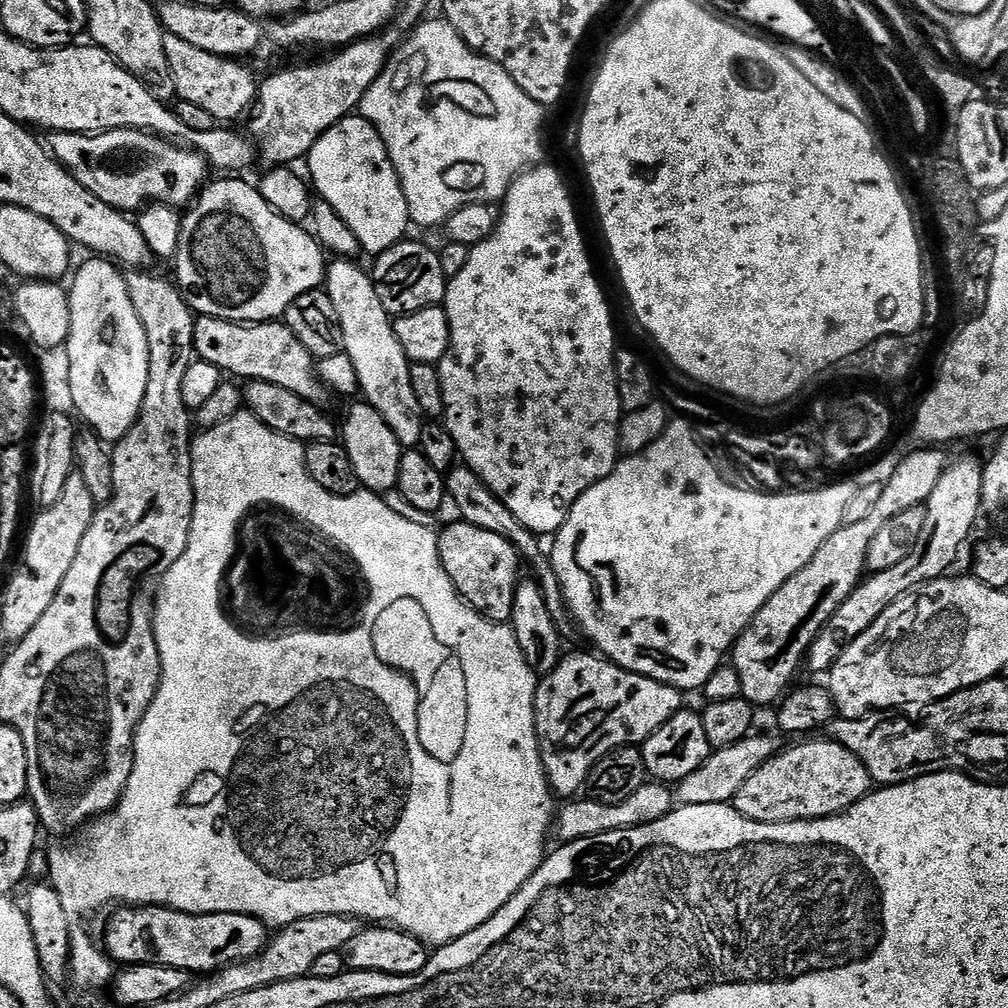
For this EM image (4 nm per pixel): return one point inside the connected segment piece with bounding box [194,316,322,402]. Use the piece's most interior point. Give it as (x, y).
(269, 352)

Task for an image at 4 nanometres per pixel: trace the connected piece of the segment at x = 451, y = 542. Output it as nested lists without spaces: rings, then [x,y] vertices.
[[[457,519],[455,523],[439,529],[436,537],[438,554],[442,558],[446,574],[450,574],[450,582],[454,582],[460,597],[485,620],[493,620],[495,624],[508,624],[514,610],[516,587],[522,579],[520,553],[513,544],[506,542],[506,538],[490,534],[490,530],[470,526],[461,519]]]

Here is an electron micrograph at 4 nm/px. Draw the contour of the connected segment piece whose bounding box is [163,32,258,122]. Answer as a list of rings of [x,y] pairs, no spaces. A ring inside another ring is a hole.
[[[165,33],[163,36],[166,60],[170,64],[171,74],[174,76],[176,96],[180,100],[188,101],[209,111],[218,122],[232,122],[244,115],[255,105],[258,91],[258,80],[239,61],[229,57],[210,54],[199,50],[182,38],[174,34]]]

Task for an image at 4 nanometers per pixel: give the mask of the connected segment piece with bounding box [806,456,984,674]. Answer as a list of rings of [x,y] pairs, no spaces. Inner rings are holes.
[[[960,456],[957,460],[955,457],[949,463],[948,469],[938,480],[938,486],[934,486],[934,494],[930,494],[924,508],[926,522],[922,525],[918,546],[914,546],[914,550],[910,550],[910,554],[906,554],[906,559],[898,562],[898,566],[894,566],[891,570],[873,572],[861,580],[858,587],[850,594],[850,598],[846,598],[846,602],[842,602],[842,606],[834,610],[830,622],[826,622],[818,638],[814,638],[806,657],[806,668],[812,672],[827,673],[838,662],[846,646],[850,646],[854,638],[866,634],[866,630],[870,630],[870,626],[874,626],[874,622],[878,622],[878,618],[882,618],[882,614],[890,606],[894,606],[898,598],[932,580],[939,580],[949,575],[948,567],[959,558],[960,547],[967,542],[976,519],[979,518],[980,512],[982,513],[983,481],[984,464],[978,457]]]

